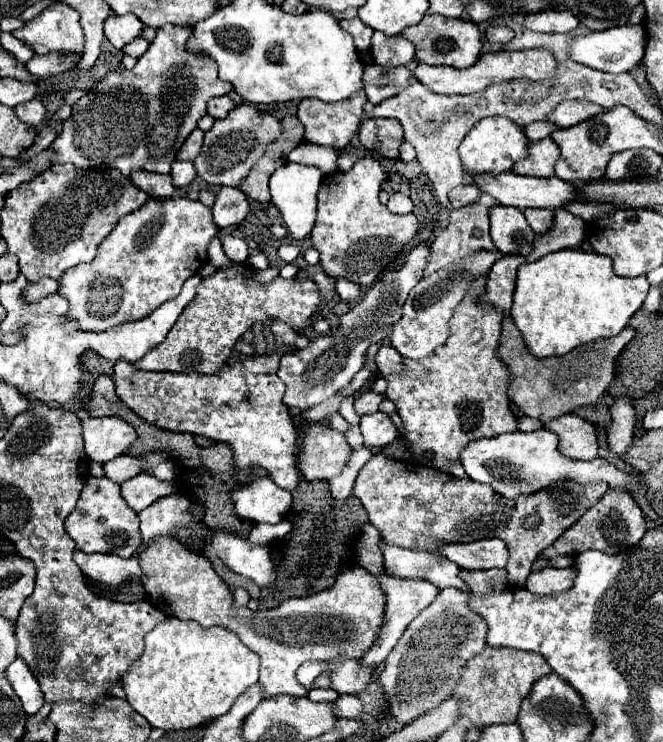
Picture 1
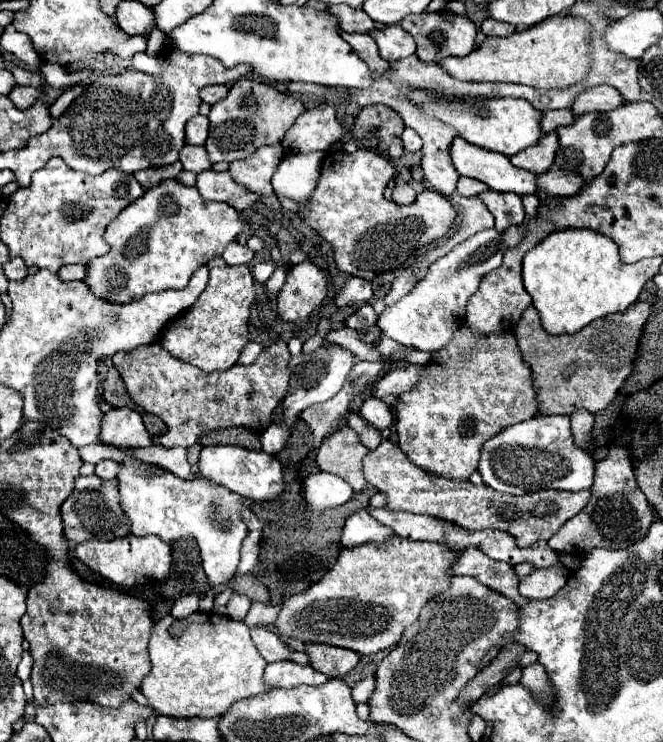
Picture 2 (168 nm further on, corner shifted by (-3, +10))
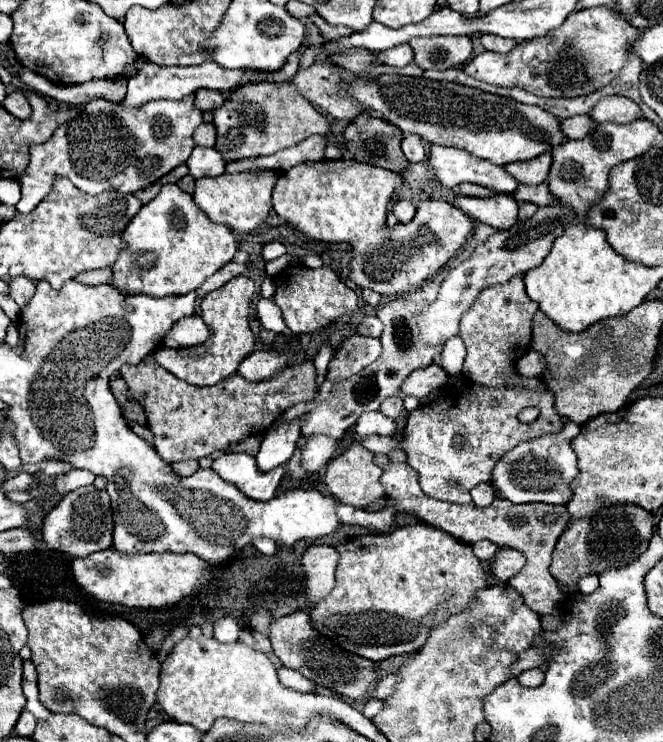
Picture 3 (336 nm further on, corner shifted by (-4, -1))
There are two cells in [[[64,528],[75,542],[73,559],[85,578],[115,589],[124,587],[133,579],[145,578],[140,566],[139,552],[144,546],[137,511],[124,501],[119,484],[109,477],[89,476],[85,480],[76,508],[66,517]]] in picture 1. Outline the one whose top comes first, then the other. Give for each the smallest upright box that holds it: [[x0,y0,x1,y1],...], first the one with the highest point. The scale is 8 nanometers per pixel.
[[64,476,144,558],[73,550,144,589]]

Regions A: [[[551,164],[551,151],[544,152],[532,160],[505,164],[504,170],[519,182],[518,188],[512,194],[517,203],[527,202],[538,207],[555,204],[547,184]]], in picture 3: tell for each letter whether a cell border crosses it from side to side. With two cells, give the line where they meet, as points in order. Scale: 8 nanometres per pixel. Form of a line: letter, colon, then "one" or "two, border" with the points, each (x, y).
A: two, border (546, 181), (537, 184), (519, 185)

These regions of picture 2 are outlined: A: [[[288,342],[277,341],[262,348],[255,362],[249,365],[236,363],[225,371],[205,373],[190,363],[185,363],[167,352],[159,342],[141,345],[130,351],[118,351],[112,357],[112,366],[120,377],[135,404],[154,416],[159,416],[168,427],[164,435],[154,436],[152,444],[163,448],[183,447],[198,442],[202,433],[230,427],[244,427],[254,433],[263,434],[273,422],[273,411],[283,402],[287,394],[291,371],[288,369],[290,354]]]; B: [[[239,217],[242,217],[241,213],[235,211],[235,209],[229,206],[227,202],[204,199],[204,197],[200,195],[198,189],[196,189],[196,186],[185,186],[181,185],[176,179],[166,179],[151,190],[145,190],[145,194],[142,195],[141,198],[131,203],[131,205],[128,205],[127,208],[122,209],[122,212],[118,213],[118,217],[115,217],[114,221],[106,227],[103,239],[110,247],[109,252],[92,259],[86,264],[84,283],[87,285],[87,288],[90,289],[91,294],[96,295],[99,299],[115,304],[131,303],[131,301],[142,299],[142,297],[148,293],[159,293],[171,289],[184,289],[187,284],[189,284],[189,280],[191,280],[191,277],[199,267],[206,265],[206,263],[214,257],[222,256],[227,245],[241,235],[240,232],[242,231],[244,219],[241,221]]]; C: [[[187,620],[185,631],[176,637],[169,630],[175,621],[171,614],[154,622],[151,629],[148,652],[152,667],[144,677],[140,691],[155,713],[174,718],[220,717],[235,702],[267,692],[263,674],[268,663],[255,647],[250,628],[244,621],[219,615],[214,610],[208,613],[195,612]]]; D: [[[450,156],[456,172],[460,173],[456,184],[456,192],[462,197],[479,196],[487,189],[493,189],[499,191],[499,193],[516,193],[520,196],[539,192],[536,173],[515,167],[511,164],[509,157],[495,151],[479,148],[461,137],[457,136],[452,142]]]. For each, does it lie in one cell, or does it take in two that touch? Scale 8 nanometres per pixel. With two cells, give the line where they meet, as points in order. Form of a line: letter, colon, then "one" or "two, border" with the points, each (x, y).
A: one
B: one
C: one
D: two, border (460, 176), (470, 176), (481, 180), (490, 188)

